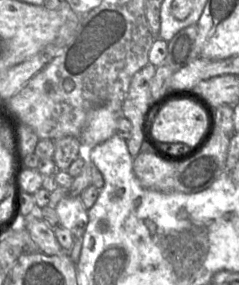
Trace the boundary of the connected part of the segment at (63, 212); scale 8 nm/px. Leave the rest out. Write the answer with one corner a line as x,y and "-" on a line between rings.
65,196
56,205
59,225
69,230
75,239
82,238
88,224
88,209
79,196

